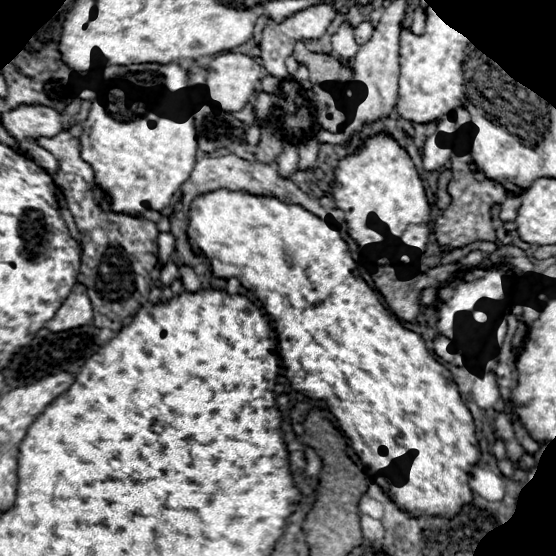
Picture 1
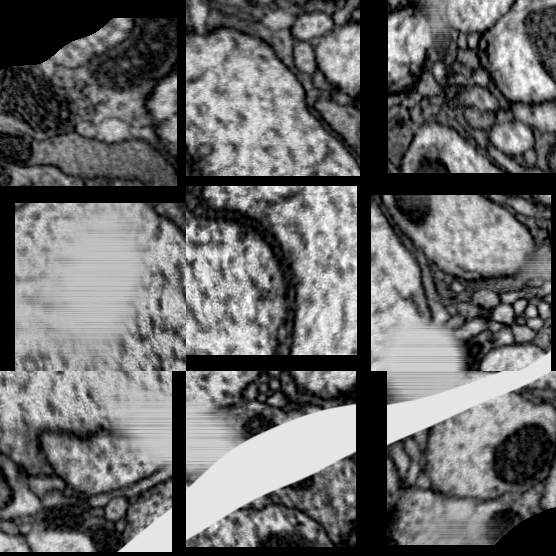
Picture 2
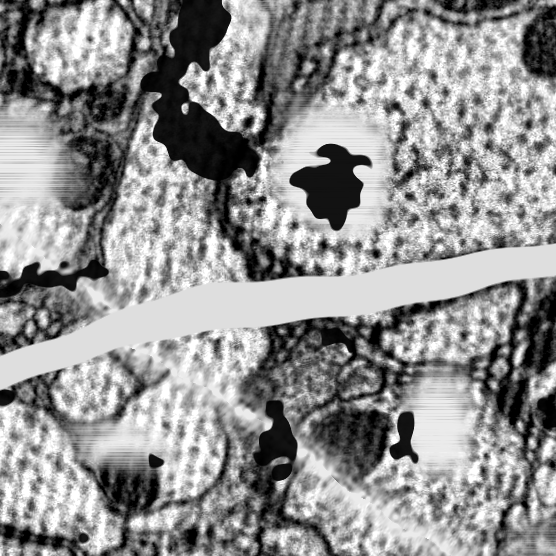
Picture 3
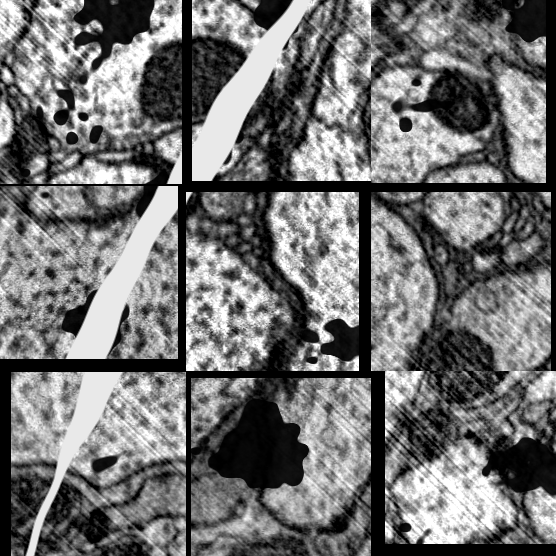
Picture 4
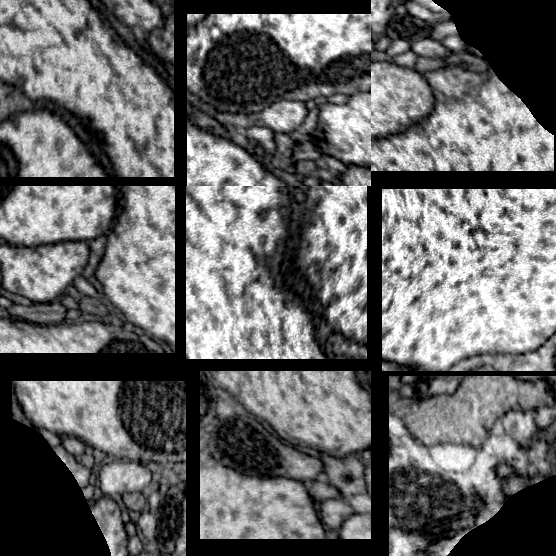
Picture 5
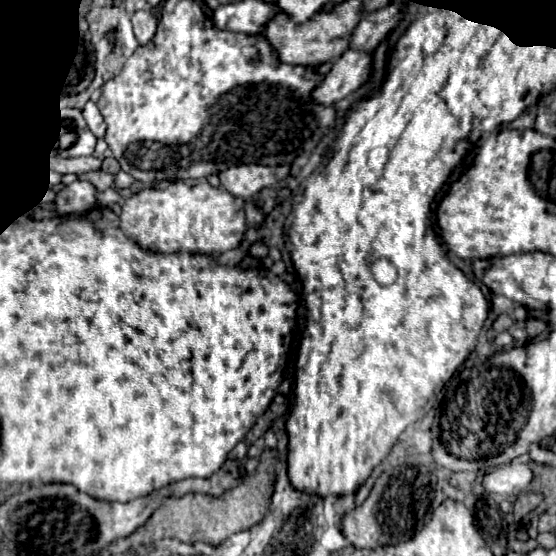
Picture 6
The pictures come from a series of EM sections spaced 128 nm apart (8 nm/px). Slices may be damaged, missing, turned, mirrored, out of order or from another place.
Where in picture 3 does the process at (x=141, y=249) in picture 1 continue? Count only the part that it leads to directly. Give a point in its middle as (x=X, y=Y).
(x=308, y=379)

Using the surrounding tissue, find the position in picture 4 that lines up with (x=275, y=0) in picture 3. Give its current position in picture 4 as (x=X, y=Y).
(x=240, y=523)

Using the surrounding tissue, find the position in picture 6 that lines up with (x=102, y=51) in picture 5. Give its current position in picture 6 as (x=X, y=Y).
(x=418, y=94)

